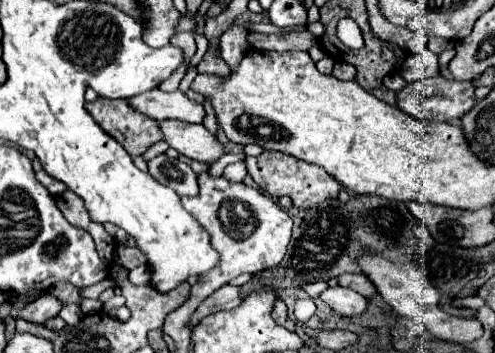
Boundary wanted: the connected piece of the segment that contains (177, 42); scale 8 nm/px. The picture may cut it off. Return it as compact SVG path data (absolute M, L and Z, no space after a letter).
M190 30L190 32L180 32L180 34L176 34L170 42L172 42L174 46L186 50L184 54L186 54L188 58L192 58L194 52L196 52L196 42L194 42L194 32L192 32L192 30Z

